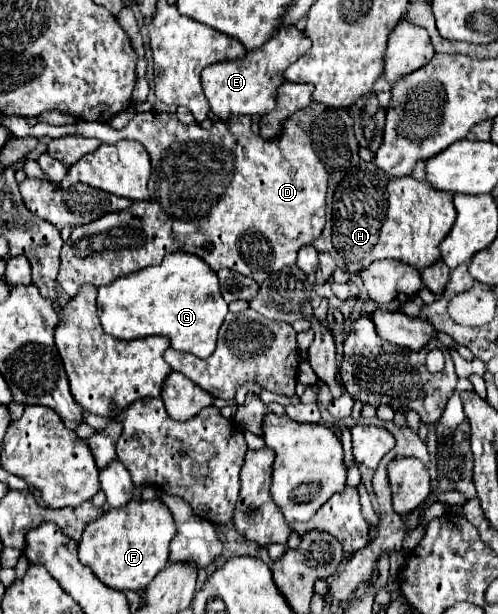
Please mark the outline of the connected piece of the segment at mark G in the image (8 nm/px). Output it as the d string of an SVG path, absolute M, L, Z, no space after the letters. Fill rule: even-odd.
M169 254L161 266L149 266L113 284L101 286L97 310L105 334L117 340L165 336L171 348L209 358L215 350L217 332L227 314L227 302L219 290L217 272L193 254Z

